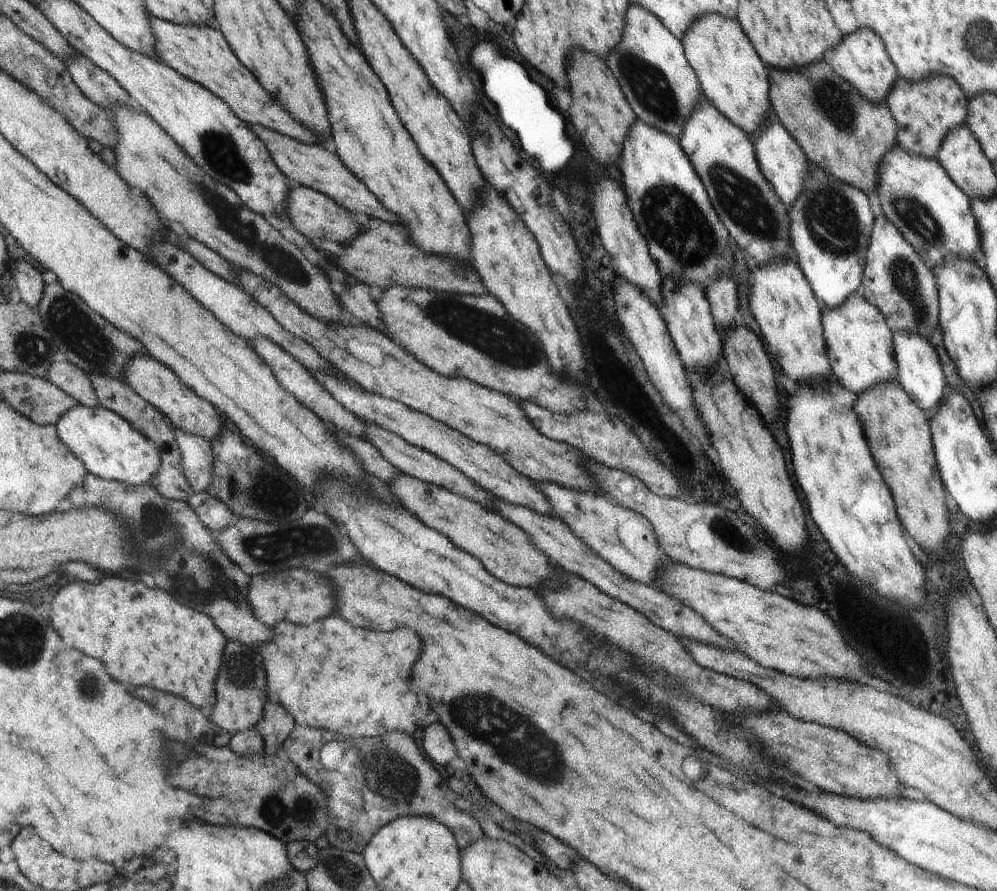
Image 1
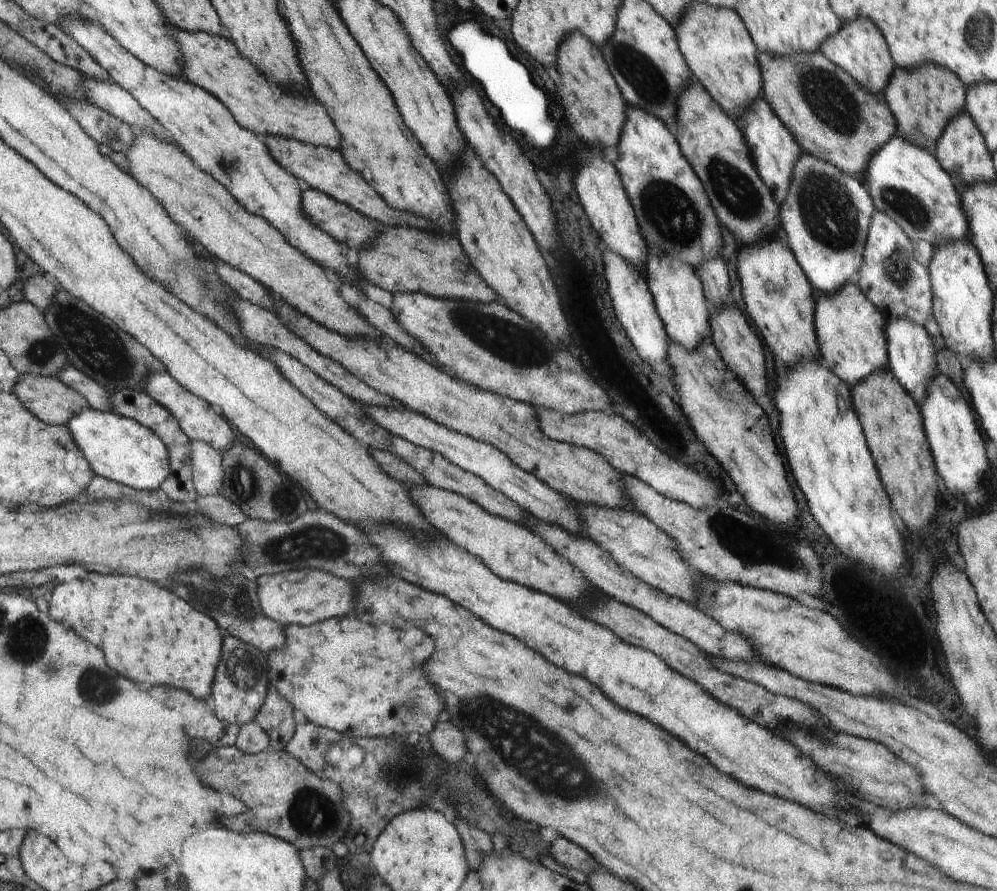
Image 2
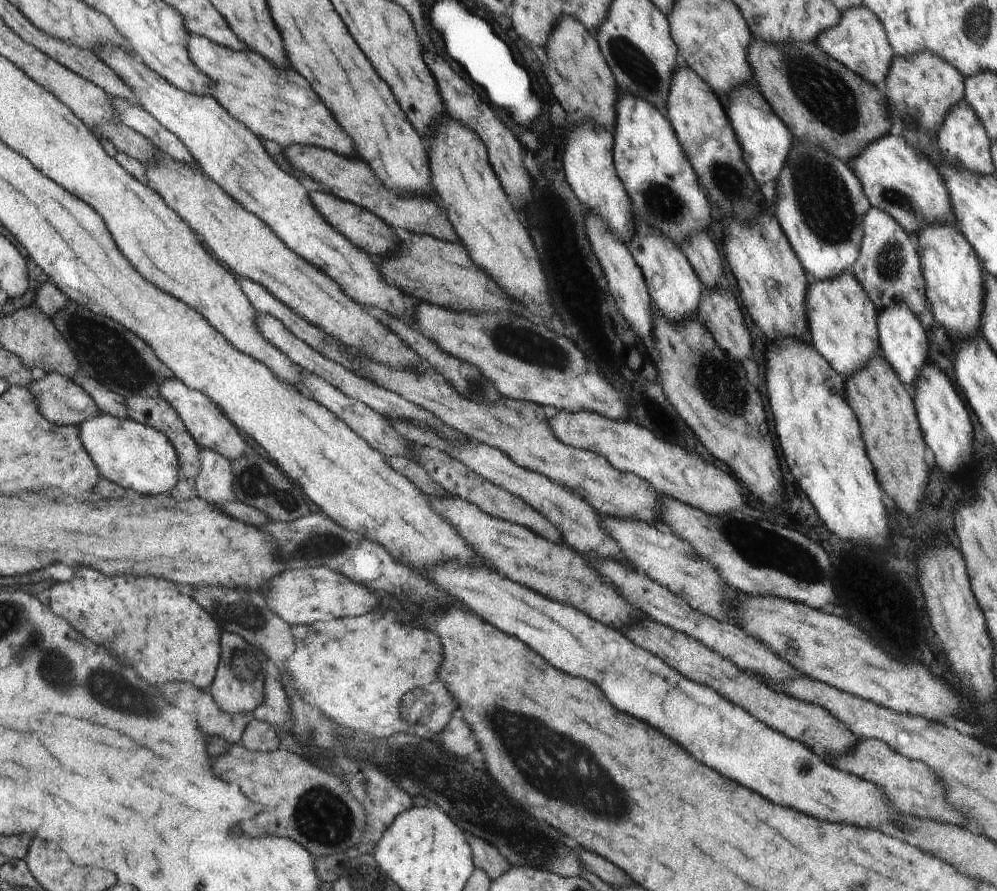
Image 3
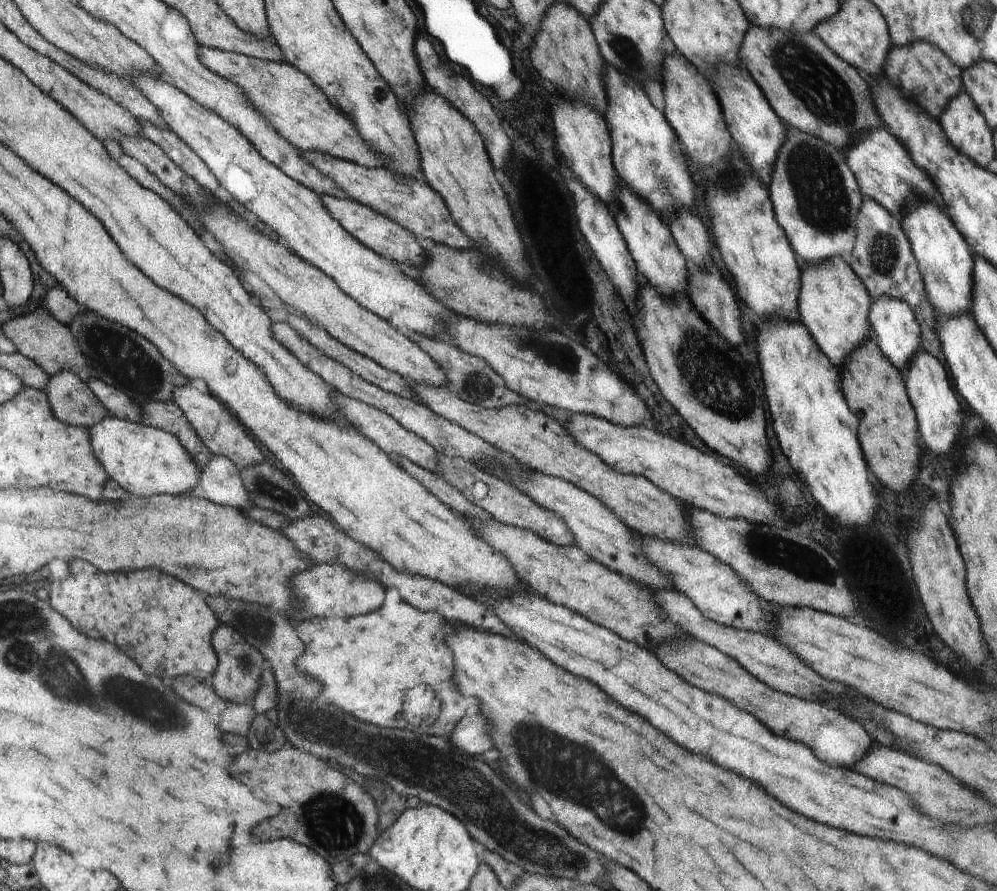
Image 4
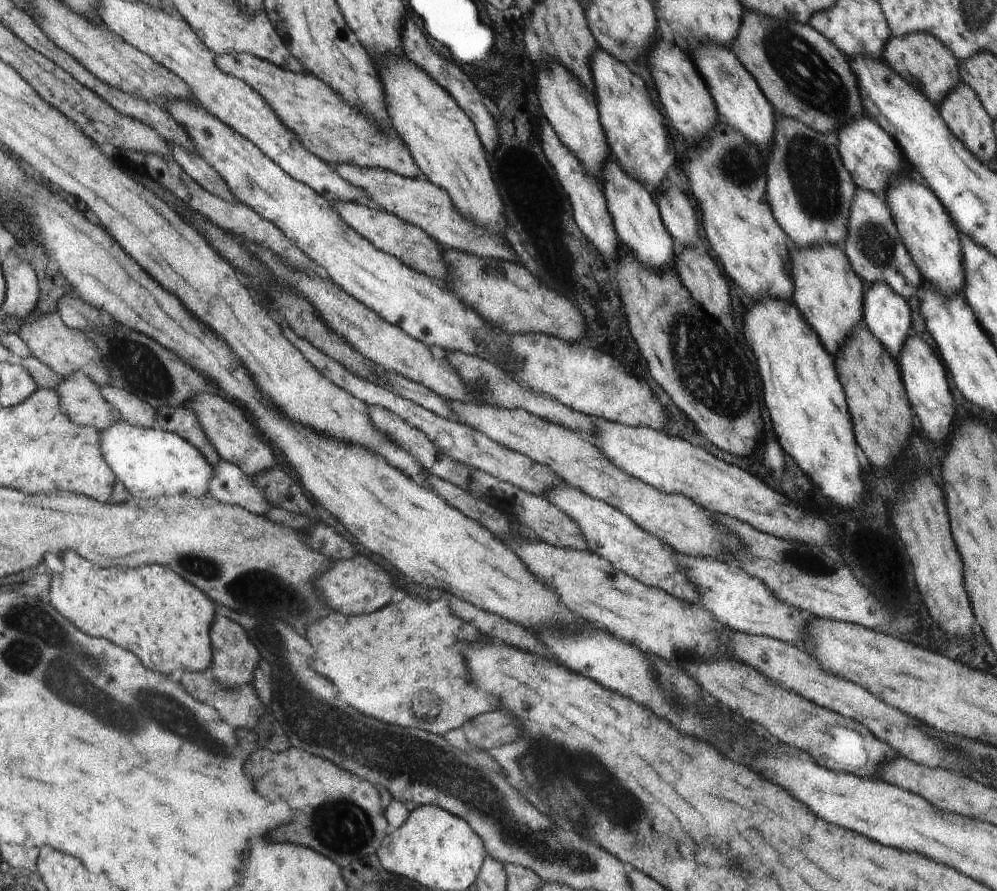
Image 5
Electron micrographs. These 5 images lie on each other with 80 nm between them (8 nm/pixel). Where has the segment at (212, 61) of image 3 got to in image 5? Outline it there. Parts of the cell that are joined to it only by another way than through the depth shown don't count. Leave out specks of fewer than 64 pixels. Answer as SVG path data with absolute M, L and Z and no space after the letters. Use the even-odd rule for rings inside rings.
M246 53L216 55L215 63L227 74L251 85L275 109L279 119L294 131L303 145L330 165L356 165L360 168L381 168L402 177L414 178L420 168L412 160L404 142L396 132L380 132L358 108L344 102L333 88L316 76L296 74L271 61Z

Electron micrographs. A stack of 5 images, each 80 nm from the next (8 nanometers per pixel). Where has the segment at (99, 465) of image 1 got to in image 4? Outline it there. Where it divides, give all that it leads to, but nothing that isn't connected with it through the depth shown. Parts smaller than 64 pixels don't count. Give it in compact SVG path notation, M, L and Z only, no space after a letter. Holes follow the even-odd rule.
M116 416L108 417L100 423L92 425L88 430L90 436L92 436L95 456L107 470L110 480L115 480L126 492L138 494L136 498L156 495L185 496L198 493L202 470L199 471L195 460L184 448L184 444L175 436L172 436L171 433L164 429L157 429L152 425L145 425L142 422L125 421Z

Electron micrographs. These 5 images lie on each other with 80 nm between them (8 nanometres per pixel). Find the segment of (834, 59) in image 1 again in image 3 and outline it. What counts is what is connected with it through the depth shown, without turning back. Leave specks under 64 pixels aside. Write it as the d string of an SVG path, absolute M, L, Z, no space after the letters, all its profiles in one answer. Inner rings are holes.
M850 7L842 12L839 23L818 36L817 43L828 56L839 60L846 68L876 86L884 86L891 64L894 49L887 39L883 21L866 7Z

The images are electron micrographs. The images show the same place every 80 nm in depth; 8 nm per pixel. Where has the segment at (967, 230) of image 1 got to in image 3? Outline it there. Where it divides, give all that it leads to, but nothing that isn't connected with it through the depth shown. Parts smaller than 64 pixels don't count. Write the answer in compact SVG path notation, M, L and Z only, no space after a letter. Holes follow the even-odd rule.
M886 134L872 142L854 163L850 163L871 205L890 214L913 235L926 227L941 227L944 224L956 228L955 206L939 166L906 142L903 136Z

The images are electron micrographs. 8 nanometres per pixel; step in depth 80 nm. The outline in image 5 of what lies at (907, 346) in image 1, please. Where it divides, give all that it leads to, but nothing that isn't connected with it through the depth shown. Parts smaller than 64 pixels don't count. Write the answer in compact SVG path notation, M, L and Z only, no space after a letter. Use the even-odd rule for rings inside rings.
M886 283L864 285L864 324L883 343L892 356L902 354L912 328L906 299Z

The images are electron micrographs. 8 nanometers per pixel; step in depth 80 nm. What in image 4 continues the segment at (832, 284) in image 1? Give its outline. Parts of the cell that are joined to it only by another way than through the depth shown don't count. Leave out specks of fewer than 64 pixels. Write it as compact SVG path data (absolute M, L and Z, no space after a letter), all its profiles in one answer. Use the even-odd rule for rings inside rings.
M787 127L787 138L778 154L778 164L771 176L769 192L775 209L776 220L787 233L791 247L801 264L818 264L832 257L847 258L855 243L855 222L858 209L864 200L863 191L848 168L844 152L825 139Z

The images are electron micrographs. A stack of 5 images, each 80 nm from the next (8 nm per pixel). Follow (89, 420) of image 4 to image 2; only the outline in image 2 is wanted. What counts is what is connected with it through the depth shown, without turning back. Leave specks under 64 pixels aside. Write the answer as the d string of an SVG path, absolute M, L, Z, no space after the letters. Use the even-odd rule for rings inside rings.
M20 374L14 394L28 412L46 424L66 425L72 416L89 409L88 401L80 392L62 384L58 377Z

